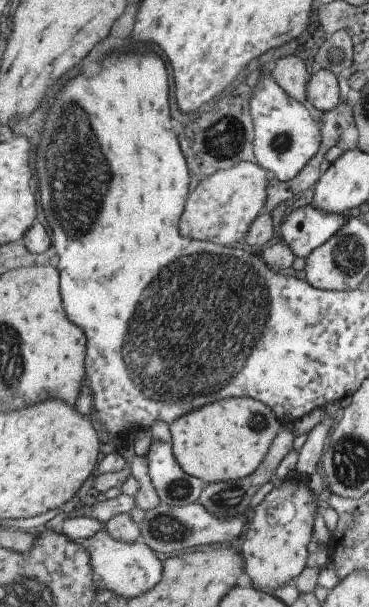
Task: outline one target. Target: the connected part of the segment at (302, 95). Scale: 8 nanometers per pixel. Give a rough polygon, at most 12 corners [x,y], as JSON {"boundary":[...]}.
{"boundary":[[299,57],[278,58],[270,73],[288,94],[306,98],[312,73]]}

